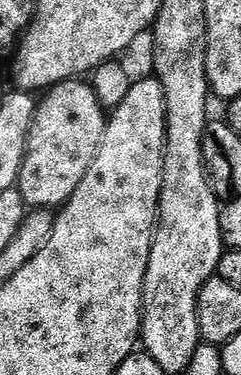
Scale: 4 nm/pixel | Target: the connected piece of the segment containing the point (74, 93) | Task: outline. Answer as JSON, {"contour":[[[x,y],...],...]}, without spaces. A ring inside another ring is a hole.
{"contour":[[[70,80],[51,86],[44,91],[42,98],[45,99],[36,103],[33,121],[29,123],[27,149],[25,159],[21,162],[16,189],[20,190],[26,207],[60,208],[73,195],[75,188],[79,188],[91,160],[95,160],[95,152],[105,131],[107,114],[99,104],[92,85],[85,80]]]}

